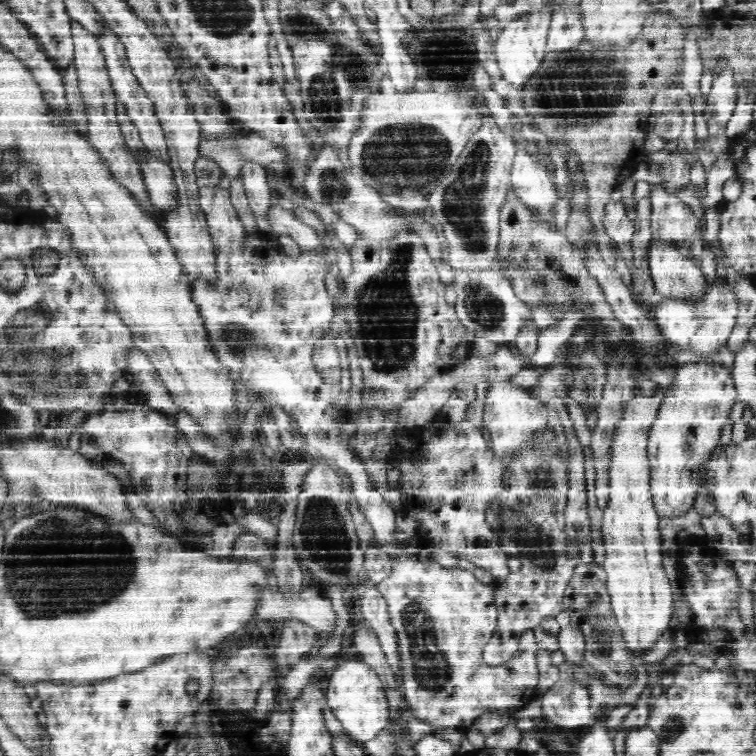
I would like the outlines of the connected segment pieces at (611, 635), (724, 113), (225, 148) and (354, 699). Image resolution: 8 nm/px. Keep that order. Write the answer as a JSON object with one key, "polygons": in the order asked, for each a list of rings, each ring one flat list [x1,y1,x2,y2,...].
{"polygons":[[[580,562,572,568,572,580,566,586,564,600,562,600,562,610,570,614,569,626,578,628,588,636,588,653,585,660,592,665,597,672,604,672,603,676,608,676,608,680,617,684,619,687,625,684,626,645,622,631,619,629,617,619,610,606,610,594,608,593,607,573,603,565,593,562]],[[722,74,722,78,714,80,708,98,710,102,714,102,714,106,718,106,718,122,710,122,710,132,714,136,724,134,726,122,734,114,734,106,736,106,736,90,734,90,734,82,730,82,730,74]],[[258,134,242,136,242,138,201,138,199,152,209,156,224,168,224,174,234,178,241,174,242,168,250,164,250,160,260,162,262,166,278,168,286,164,286,159,274,146,264,142]],[[345,655,338,666,330,671,324,682,324,700,340,721,343,736,353,742,362,744,372,740,389,724,391,708,384,682,376,669,362,658]]]}

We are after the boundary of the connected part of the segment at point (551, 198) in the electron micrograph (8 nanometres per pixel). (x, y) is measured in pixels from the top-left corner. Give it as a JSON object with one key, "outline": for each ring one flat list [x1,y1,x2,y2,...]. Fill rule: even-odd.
{"outline":[[520,151,511,170,511,194,529,212,531,222,558,228,558,188,538,159]]}

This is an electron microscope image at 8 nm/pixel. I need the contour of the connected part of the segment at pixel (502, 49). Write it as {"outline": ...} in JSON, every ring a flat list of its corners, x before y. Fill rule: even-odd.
{"outline":[[549,10,542,12,532,12,528,16,522,18,522,22,514,22,512,26,508,26,498,44,496,44,496,64,504,76,504,80,508,84,512,84,516,90,524,90,526,84,530,84,530,80,534,78,536,70,542,66,544,62,544,52,546,52,546,36,548,36,549,28,552,20,552,13]]}

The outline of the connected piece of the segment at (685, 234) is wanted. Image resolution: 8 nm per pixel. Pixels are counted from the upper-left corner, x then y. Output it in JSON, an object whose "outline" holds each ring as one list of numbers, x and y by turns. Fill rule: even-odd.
{"outline":[[655,187,651,192,652,239,686,252,686,243,698,234,698,216,676,195,666,194,661,188]]}

